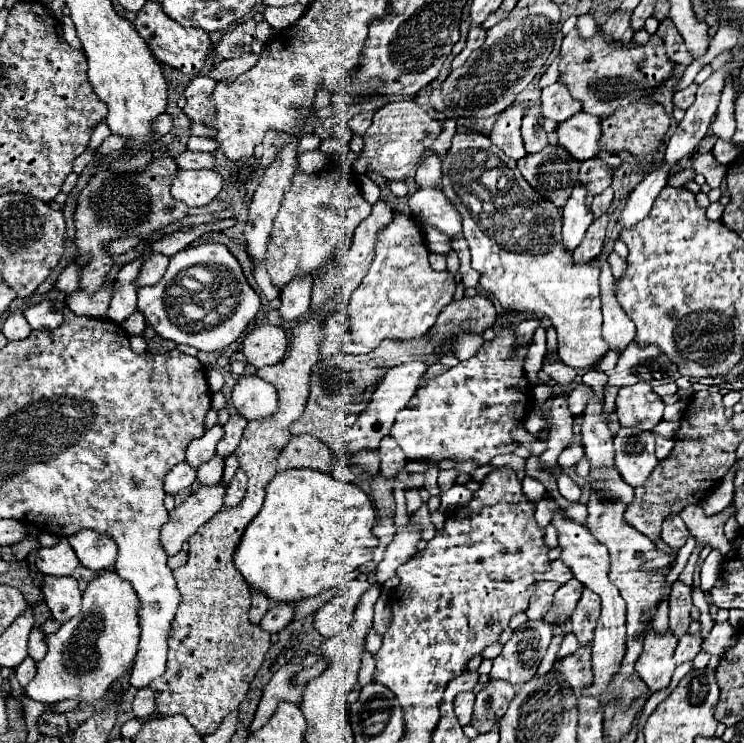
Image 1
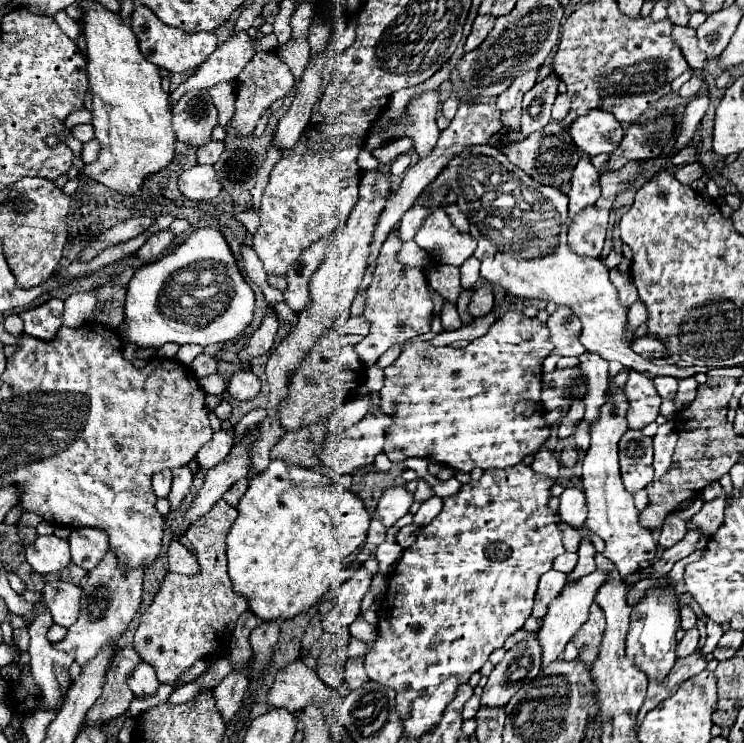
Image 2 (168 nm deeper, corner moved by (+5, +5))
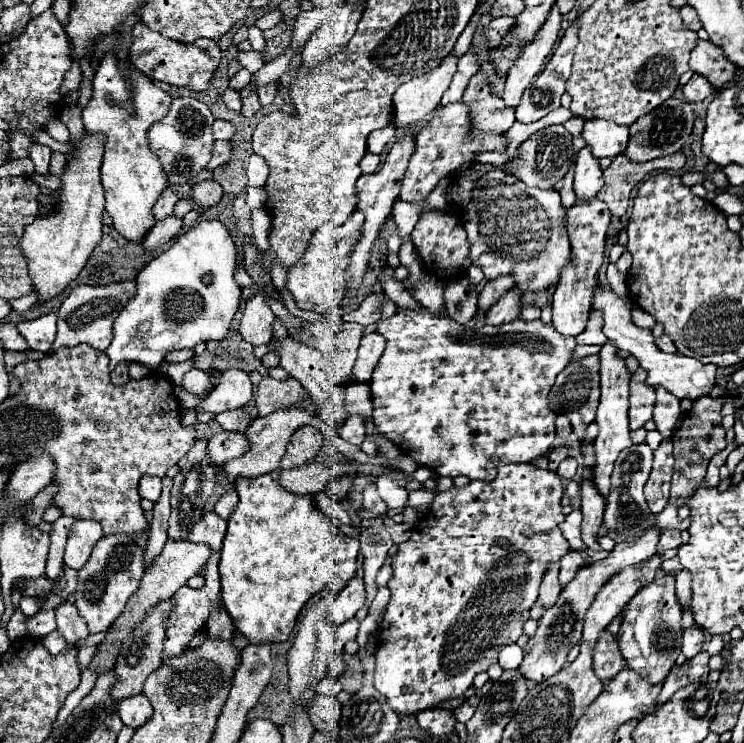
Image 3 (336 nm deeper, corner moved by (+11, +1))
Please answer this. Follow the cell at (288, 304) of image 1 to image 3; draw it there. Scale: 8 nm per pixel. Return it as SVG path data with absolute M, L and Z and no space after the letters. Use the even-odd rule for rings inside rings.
M352 214L342 226L336 226L330 232L326 230L326 224L324 224L320 226L320 230L316 230L316 234L312 234L304 256L300 258L300 262L296 262L296 266L288 268L288 274L286 274L286 288L300 310L322 314L340 306L344 270L352 254L352 246L356 244L356 238L360 236L360 226L362 226L360 214Z

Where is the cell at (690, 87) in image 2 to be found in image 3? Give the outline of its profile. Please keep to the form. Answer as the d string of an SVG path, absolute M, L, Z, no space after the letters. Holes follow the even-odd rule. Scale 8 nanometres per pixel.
M694 74L690 78L690 82L682 88L682 92L684 92L686 102L698 102L698 100L704 100L704 98L712 96L716 92L716 88L704 76Z

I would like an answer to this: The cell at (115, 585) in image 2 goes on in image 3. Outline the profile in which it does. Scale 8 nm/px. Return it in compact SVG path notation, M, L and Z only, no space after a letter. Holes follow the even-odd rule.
M124 534L104 536L92 550L88 562L78 570L76 608L86 620L90 634L106 632L108 626L122 614L128 598L138 590L138 582L144 574L144 552L134 538Z

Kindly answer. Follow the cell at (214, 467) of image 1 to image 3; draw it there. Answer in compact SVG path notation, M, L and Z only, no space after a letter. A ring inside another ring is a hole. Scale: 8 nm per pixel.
M218 432L208 440L208 458L214 466L224 464L226 460L238 458L244 450L248 450L248 442L240 432Z

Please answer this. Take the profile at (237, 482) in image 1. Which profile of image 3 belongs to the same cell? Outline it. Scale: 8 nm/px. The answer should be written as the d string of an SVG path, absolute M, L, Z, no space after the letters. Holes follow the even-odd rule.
M230 488L228 492L224 492L224 494L218 498L214 512L226 520L226 518L232 514L232 510L236 508L236 504L238 504L238 492L236 492L234 488Z

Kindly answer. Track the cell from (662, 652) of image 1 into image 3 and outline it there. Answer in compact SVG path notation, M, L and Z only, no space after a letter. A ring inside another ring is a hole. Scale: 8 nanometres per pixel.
M658 570L656 578L640 588L640 592L624 608L624 620L618 634L620 652L624 660L628 660L628 666L650 684L662 682L680 654L680 618L682 606L674 594L674 574L664 574L662 570Z

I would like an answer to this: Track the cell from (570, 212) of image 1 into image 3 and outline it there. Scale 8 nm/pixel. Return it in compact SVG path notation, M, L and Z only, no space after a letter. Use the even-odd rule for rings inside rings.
M582 148L576 158L576 172L574 172L574 192L578 200L594 198L602 188L602 170L598 160L592 158L588 148Z

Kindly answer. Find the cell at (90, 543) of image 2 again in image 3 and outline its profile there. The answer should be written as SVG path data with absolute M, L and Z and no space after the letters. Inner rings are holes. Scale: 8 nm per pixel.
M74 520L70 532L68 532L68 544L64 554L64 564L80 570L86 560L90 558L90 552L94 544L102 538L102 526L92 520Z

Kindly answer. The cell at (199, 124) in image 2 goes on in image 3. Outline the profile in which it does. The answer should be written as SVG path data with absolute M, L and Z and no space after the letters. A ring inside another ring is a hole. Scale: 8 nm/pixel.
M182 96L172 100L168 116L164 116L162 122L156 122L156 126L152 126L152 130L148 132L148 140L152 150L162 160L170 184L184 184L194 180L198 172L206 166L206 162L212 158L212 124L212 112L202 100Z

